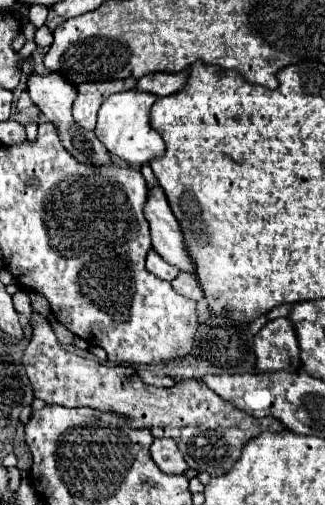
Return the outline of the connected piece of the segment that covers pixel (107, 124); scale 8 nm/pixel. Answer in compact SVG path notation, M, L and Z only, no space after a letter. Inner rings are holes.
M128 89L122 93L110 95L98 111L98 125L94 129L96 137L106 145L106 149L112 155L128 161L134 167L142 167L144 163L150 163L154 157L160 157L160 153L164 153L162 137L148 123L148 113L154 101L156 101L156 95L152 93Z

